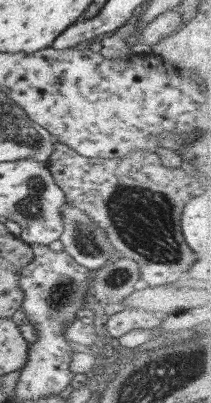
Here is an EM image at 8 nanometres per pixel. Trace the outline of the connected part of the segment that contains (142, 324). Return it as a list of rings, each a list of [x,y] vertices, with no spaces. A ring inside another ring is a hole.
[[[124,308],[119,313],[113,313],[106,321],[106,331],[114,338],[127,333],[133,329],[152,329],[157,327],[162,319],[153,317],[144,311]]]

